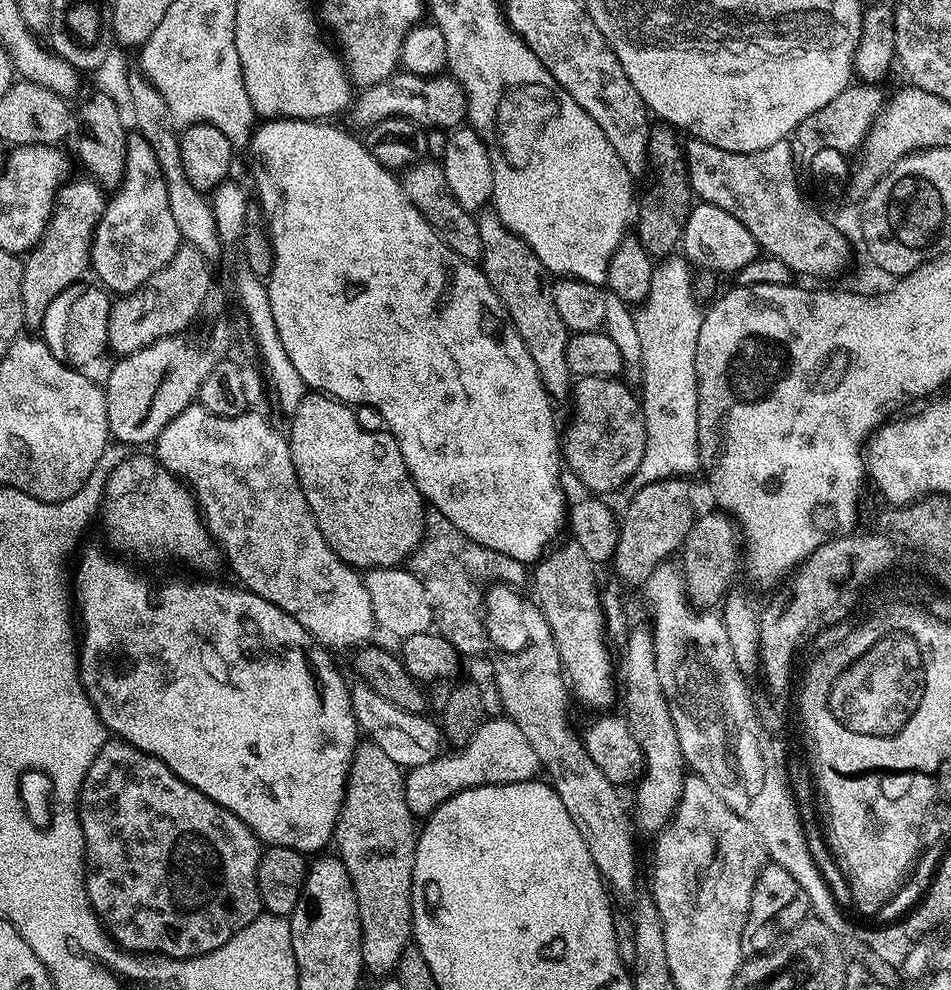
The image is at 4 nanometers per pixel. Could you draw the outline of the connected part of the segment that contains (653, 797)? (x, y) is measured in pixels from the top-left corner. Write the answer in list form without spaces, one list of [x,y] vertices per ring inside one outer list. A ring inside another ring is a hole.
[[[633,627],[626,637],[627,644],[624,672],[622,668],[622,712],[644,755],[644,775],[635,785],[634,820],[649,834],[655,834],[676,815],[676,807],[684,789],[686,765],[682,746],[678,746],[678,730],[674,730],[674,718],[670,718],[670,706],[666,706],[666,694],[662,694],[662,682],[658,679],[651,631],[647,627]]]

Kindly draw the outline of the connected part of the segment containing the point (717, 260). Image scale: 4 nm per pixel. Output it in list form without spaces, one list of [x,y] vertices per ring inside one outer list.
[[[703,202],[693,203],[688,209],[682,237],[682,252],[689,265],[704,268],[700,270],[711,270],[713,273],[740,272],[743,268],[750,267],[756,256],[761,255],[754,234],[750,234],[750,230],[746,230],[746,226],[742,226],[742,222],[734,218],[734,214],[726,214],[726,210],[718,210],[718,206]]]

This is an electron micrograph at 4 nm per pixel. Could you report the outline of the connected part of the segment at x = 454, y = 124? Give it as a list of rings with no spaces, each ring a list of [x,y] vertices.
[[[397,70],[382,82],[363,89],[355,97],[350,109],[350,117],[361,130],[367,130],[373,124],[382,122],[391,116],[406,118],[419,124],[425,130],[453,130],[465,123],[468,115],[468,99],[462,86],[451,75],[419,76],[418,74]]]

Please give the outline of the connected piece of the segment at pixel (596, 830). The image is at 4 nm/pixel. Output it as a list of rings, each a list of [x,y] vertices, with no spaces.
[[[493,583],[485,592],[482,605],[491,627],[493,624],[496,628],[524,628],[528,635],[528,645],[521,652],[508,652],[498,657],[492,668],[496,688],[500,691],[500,704],[504,707],[503,715],[526,734],[530,746],[538,754],[547,783],[551,784],[558,798],[562,798],[566,814],[574,818],[574,826],[578,826],[578,834],[582,834],[582,842],[586,842],[586,850],[590,850],[590,858],[594,858],[594,866],[598,866],[600,877],[611,895],[628,896],[636,888],[633,817],[629,809],[628,812],[624,809],[624,800],[616,793],[619,792],[617,785],[612,784],[610,778],[594,766],[594,758],[586,754],[581,733],[568,725],[570,692],[554,634],[539,607],[531,599],[523,600],[516,592],[519,591],[513,585]]]

